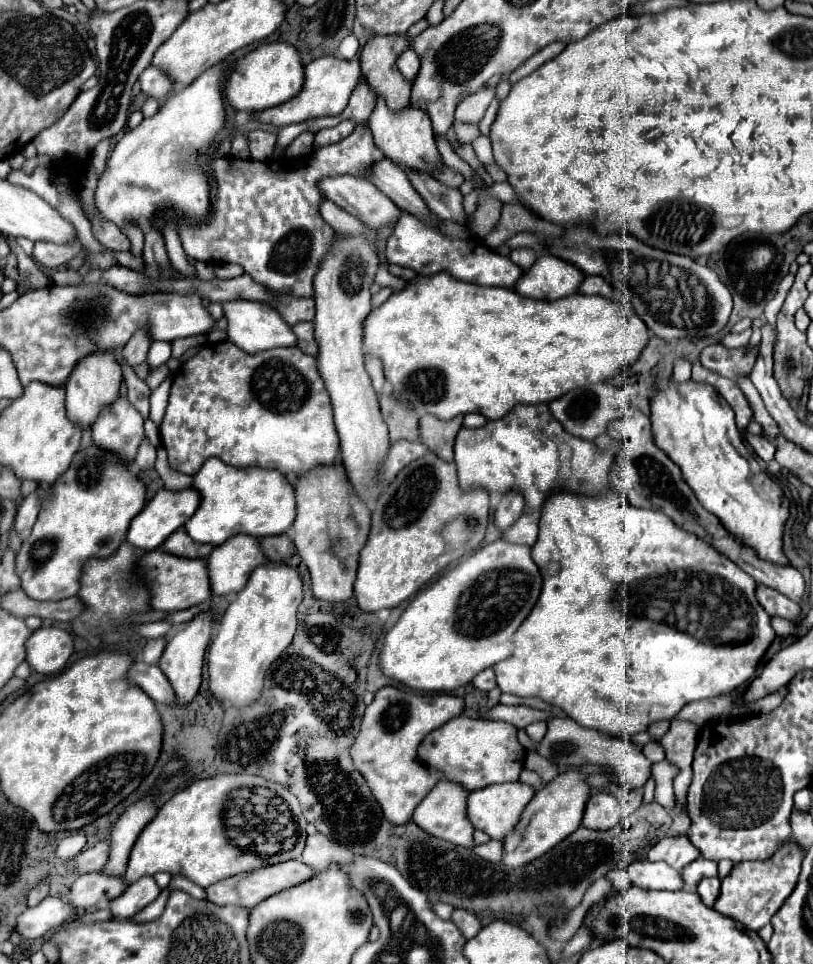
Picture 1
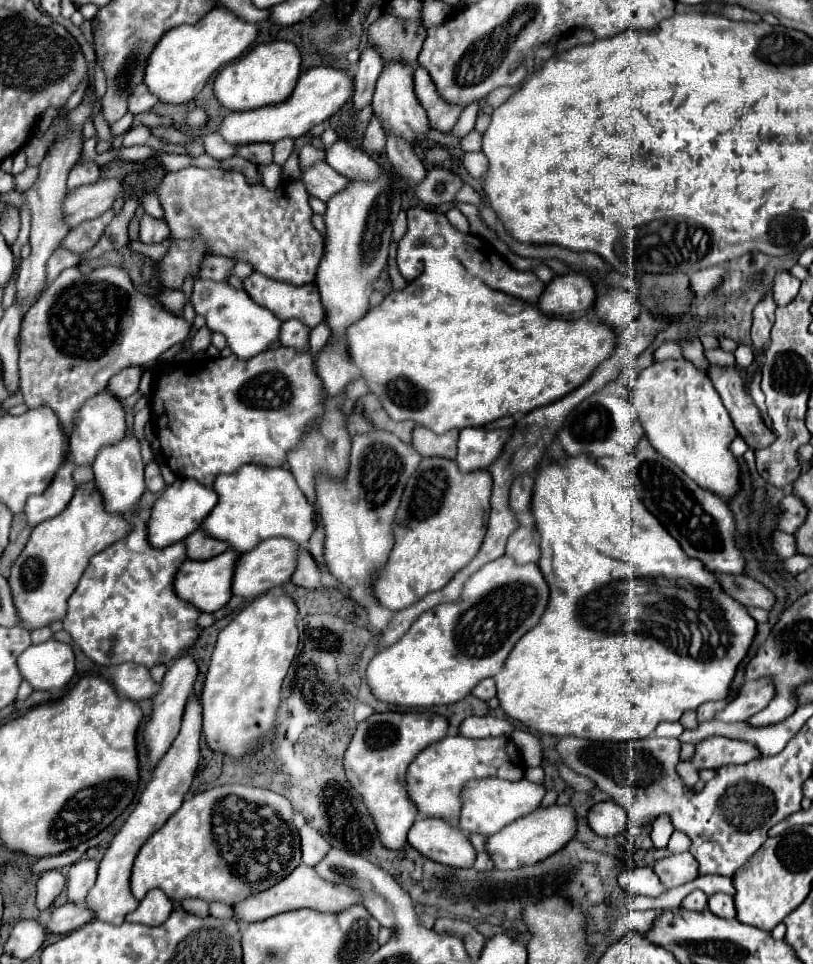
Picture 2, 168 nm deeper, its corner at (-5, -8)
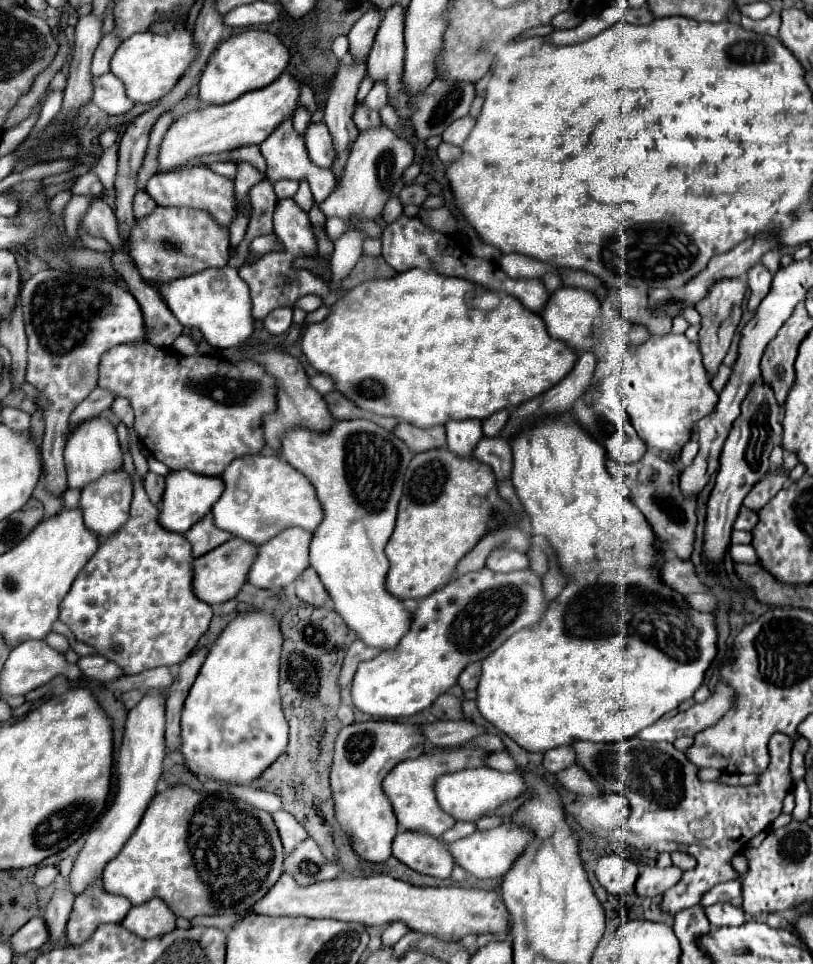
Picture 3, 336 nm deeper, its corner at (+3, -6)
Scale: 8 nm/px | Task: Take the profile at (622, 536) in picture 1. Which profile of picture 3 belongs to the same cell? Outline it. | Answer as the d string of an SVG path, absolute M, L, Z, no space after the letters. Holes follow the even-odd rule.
M560 415L560 419L548 419L548 423L536 423L536 427L528 427L528 431L520 431L516 439L510 439L512 447L512 483L516 489L516 495L524 507L524 511L530 517L532 533L542 535L548 541L550 551L556 553L560 567L564 573L570 575L570 583L562 589L562 593L548 605L544 611L540 625L530 629L520 629L516 635L512 635L508 641L504 641L496 651L492 651L482 661L482 675L478 683L478 697L476 705L482 713L482 717L492 723L496 729L506 733L512 741L516 741L522 749L532 753L544 753L548 749L560 747L560 745L572 745L574 741L594 741L594 743L610 743L610 741L624 741L640 733L644 727L656 723L664 713L676 709L682 701L690 699L694 691L702 685L704 673L710 667L714 655L716 655L716 625L714 617L710 613L700 613L692 607L686 607L680 593L676 593L670 587L664 587L660 583L660 575L656 567L660 565L660 553L656 547L654 531L650 529L650 523L640 513L638 507L630 501L630 491L618 487L618 483L610 477L606 471L606 453L598 447L598 443L578 425L570 415Z

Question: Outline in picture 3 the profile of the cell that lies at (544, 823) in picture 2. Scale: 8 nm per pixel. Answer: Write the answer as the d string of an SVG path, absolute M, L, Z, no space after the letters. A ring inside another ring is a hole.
M498 825L498 827L488 829L488 831L474 831L472 835L450 843L448 851L452 853L454 861L472 877L476 877L476 879L498 879L512 867L516 855L520 855L524 845L528 845L528 843L530 843L530 833L526 829L522 831L516 827Z

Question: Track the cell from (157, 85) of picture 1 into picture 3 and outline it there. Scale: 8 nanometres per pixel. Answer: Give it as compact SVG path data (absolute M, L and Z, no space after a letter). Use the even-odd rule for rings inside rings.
M112 73L94 77L92 85L94 85L94 99L92 99L94 105L98 105L108 115L122 115L134 107L124 93L124 85Z

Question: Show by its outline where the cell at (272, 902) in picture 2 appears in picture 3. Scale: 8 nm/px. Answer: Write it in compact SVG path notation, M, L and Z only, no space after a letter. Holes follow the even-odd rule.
M282 875L260 903L254 907L260 915L288 915L288 917L314 917L354 921L368 925L388 925L402 921L410 931L424 931L424 935L436 935L438 939L462 941L466 935L482 933L508 933L508 909L496 891L468 889L468 887L416 887L406 881L398 881L390 875L376 877L338 877L332 881L312 883L300 887L292 875Z

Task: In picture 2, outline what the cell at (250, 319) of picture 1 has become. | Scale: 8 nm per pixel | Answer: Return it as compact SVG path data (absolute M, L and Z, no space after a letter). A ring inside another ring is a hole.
M196 279L194 291L192 291L192 305L198 315L206 317L206 325L212 331L218 331L226 337L228 347L232 353L240 359L256 357L258 353L266 351L272 343L280 337L280 321L268 313L268 309L260 309L244 289L234 289L226 281L208 281L208 279Z

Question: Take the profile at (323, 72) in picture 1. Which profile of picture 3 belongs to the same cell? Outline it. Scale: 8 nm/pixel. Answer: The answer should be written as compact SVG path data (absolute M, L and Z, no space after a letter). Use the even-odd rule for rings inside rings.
M282 73L280 79L276 79L268 87L262 87L260 91L250 91L248 95L242 95L232 103L208 105L206 109L182 115L164 133L164 139L158 149L158 171L164 173L182 167L188 161L202 155L232 151L244 145L260 145L288 115L294 113L298 97L300 97L300 83L288 73Z

